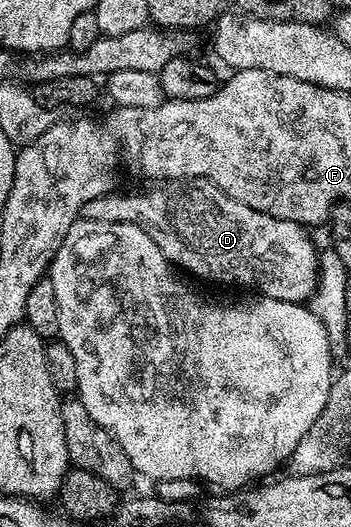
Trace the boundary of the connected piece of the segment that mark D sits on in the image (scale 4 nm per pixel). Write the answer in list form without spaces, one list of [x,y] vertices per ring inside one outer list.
[[[204,179],[170,180],[152,187],[141,196],[93,196],[83,205],[83,219],[137,224],[150,234],[150,238],[154,238],[158,250],[162,250],[169,264],[185,273],[193,272],[204,280],[213,280],[216,284],[241,284],[244,288],[253,288],[253,293],[282,302],[304,304],[311,301],[316,291],[318,248],[312,245],[308,237],[309,229],[305,225],[295,224],[292,220],[279,220],[251,209]]]

